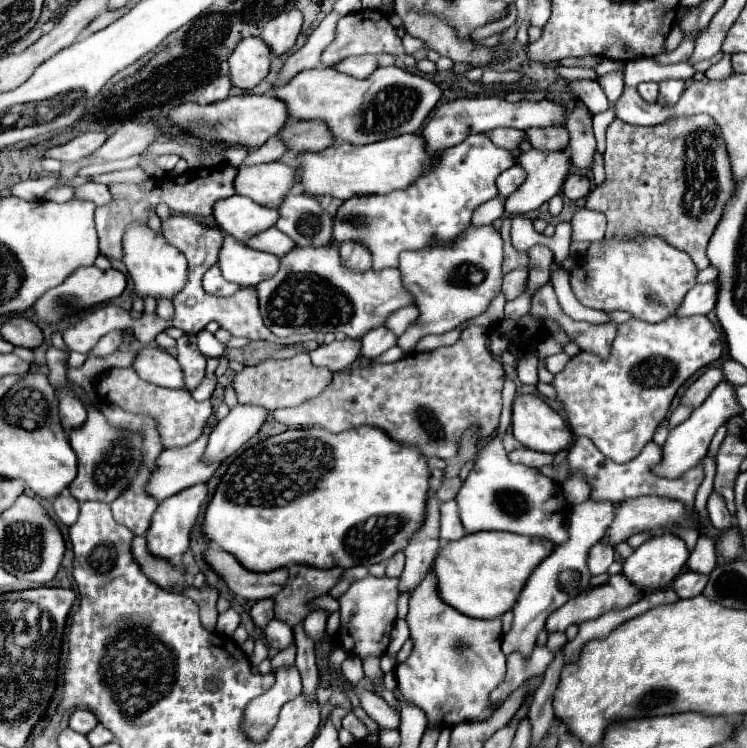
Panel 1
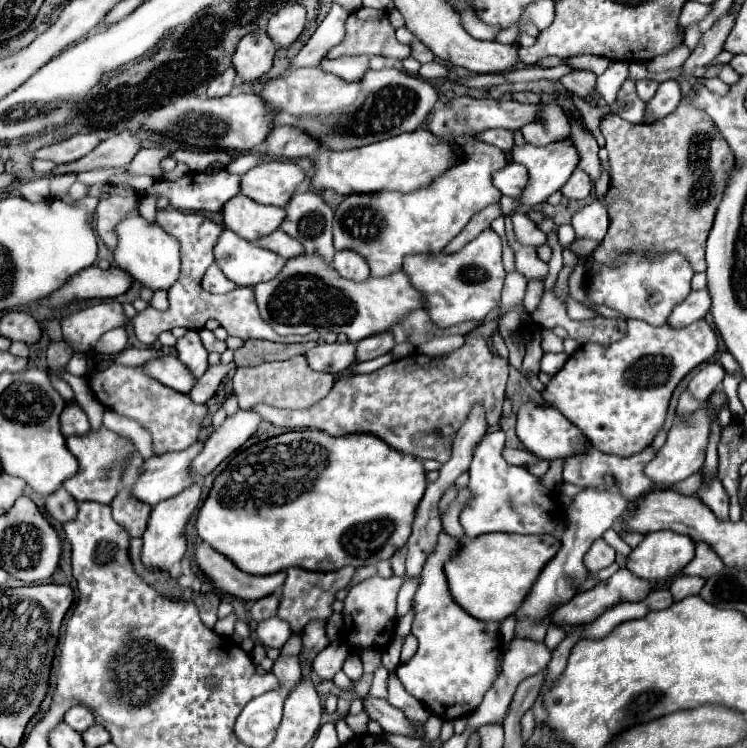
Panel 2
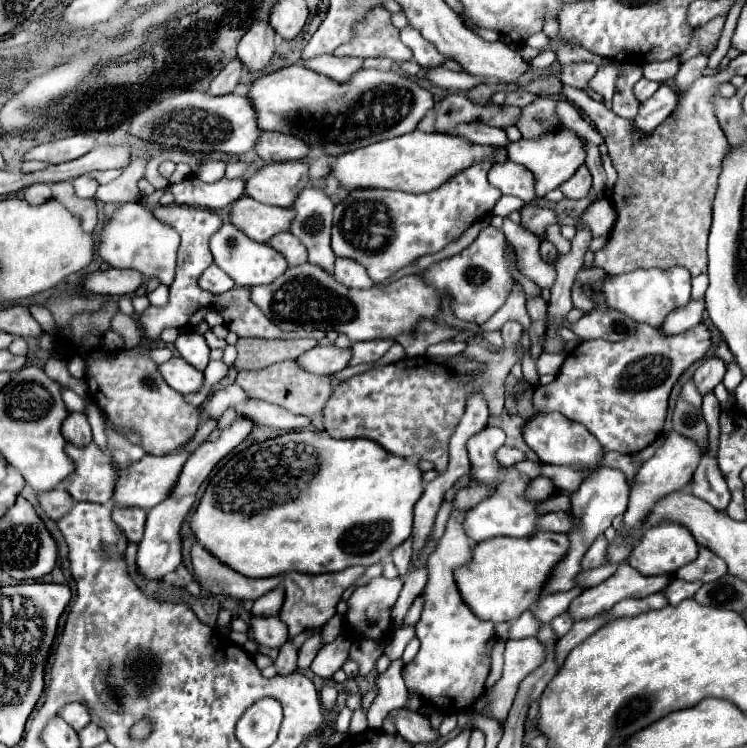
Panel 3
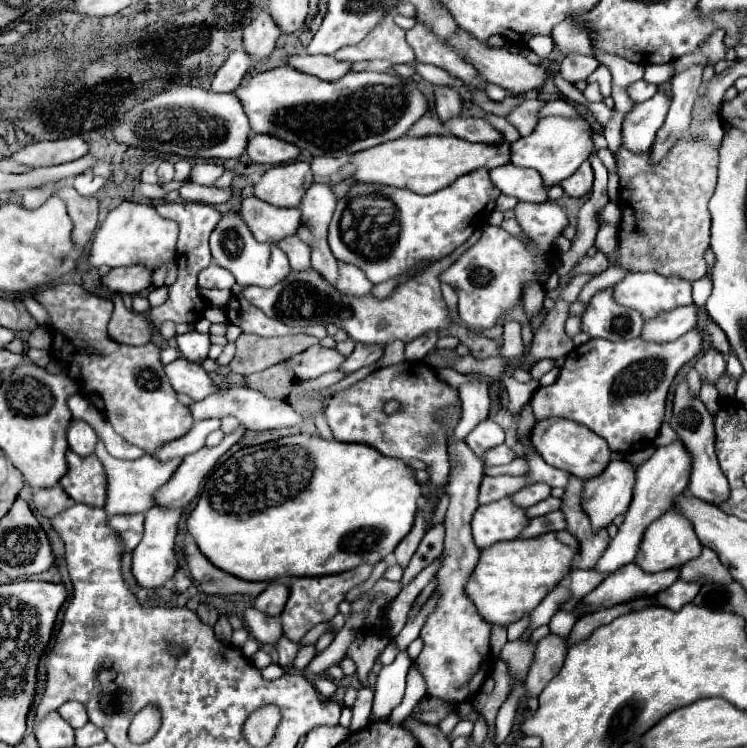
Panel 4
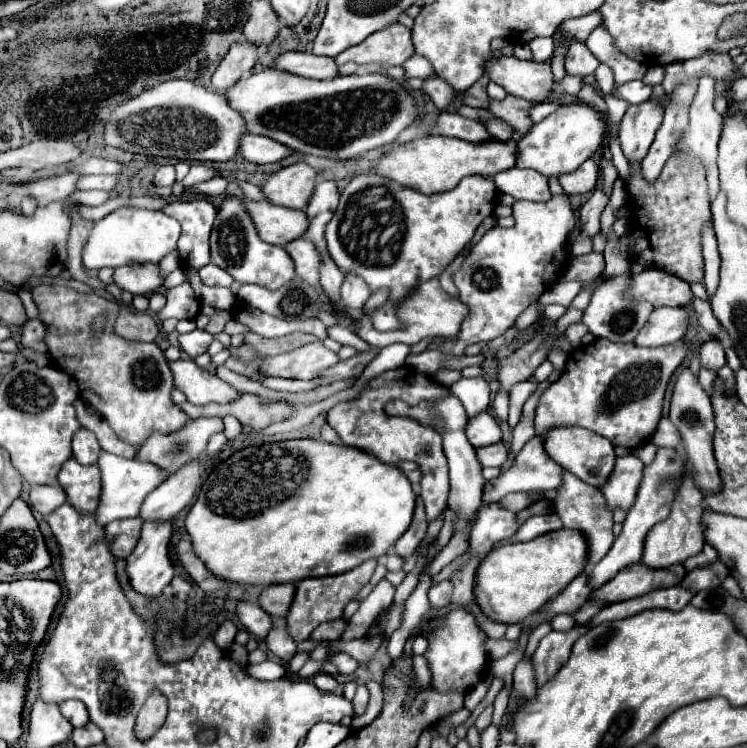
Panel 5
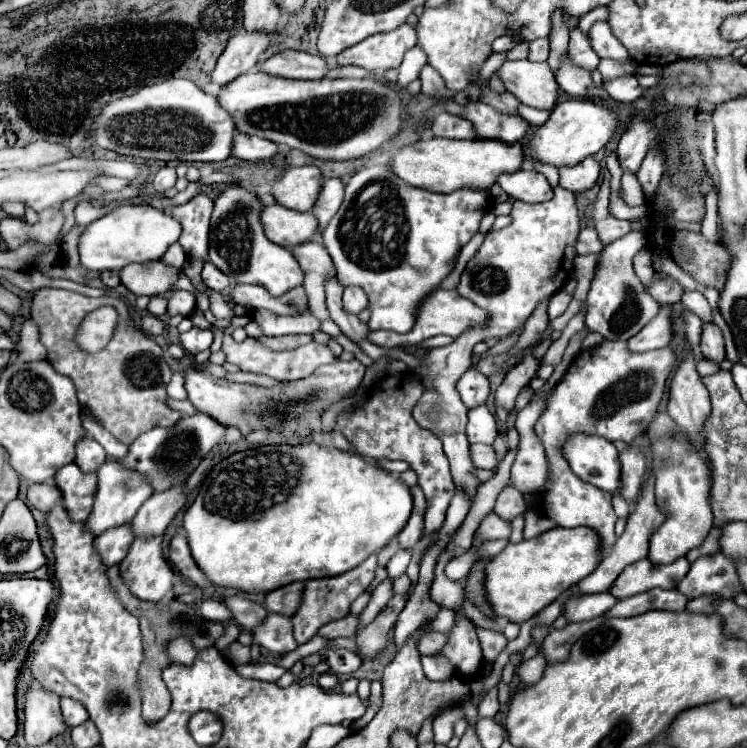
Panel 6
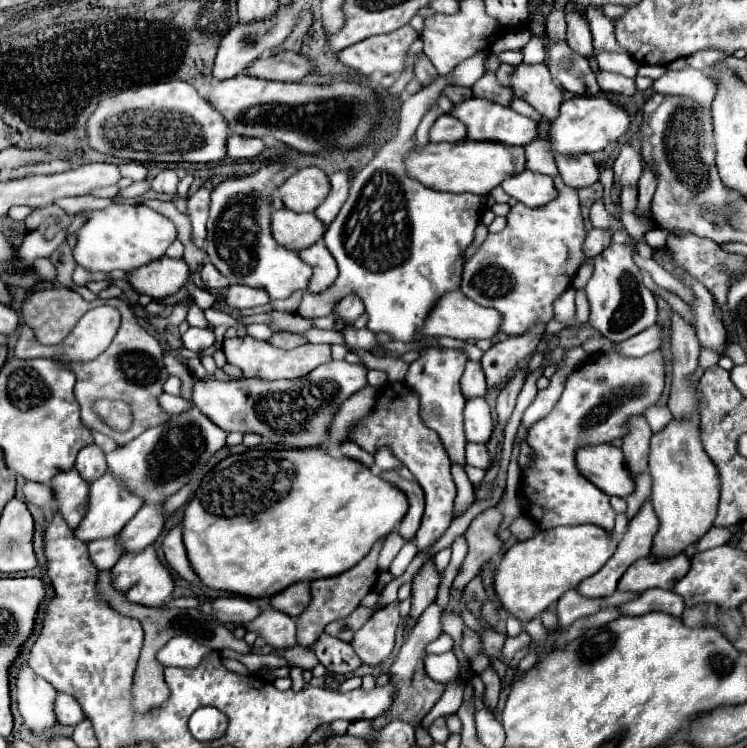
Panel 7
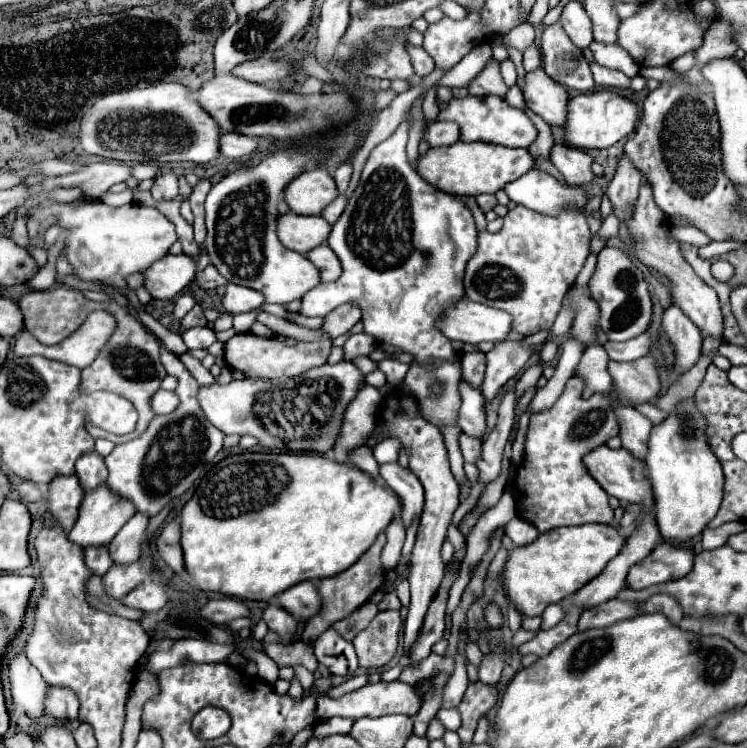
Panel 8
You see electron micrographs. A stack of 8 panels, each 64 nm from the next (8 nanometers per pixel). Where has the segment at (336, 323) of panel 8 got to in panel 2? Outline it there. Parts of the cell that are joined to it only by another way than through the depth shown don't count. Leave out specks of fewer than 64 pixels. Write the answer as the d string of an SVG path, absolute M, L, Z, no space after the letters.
M338 250L334 254L334 262L336 270L350 280L366 280L370 270L368 270L368 262L364 262L364 258L360 258L360 254L352 254L350 250Z

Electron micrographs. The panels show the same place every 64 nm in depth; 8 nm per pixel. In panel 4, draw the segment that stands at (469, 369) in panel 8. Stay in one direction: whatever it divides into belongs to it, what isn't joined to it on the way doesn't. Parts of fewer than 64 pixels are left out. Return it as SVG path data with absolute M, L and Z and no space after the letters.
M486 382L462 384L458 390L462 400L462 418L456 424L456 430L450 438L452 442L462 442L480 420L488 418L490 412L490 394Z

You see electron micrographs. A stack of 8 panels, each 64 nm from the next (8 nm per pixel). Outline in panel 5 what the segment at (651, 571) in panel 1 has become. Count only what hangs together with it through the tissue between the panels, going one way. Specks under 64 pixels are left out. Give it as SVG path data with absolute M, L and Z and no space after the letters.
M686 470L682 486L680 486L680 490L676 494L676 500L672 504L670 516L664 522L658 522L648 532L646 542L644 542L644 554L642 554L640 562L646 564L652 570L660 570L660 568L668 568L672 564L682 564L690 556L696 556L698 552L702 552L702 548L704 548L704 536L702 536L702 528L700 528L702 510L704 510L702 494L694 486L690 470Z

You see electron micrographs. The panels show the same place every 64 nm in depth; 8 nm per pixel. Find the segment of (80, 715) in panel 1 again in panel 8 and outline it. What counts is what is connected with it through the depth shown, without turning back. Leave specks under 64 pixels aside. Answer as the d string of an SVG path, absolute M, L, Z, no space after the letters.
M50 688L46 708L56 720L78 720L78 698L70 688Z

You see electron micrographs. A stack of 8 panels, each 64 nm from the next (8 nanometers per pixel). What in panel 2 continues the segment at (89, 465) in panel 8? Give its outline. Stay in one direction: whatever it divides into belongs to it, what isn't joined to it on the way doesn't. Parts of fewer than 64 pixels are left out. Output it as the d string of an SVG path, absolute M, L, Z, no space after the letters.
M66 402L64 410L60 414L60 424L62 424L64 436L82 436L90 430L88 416L76 402Z

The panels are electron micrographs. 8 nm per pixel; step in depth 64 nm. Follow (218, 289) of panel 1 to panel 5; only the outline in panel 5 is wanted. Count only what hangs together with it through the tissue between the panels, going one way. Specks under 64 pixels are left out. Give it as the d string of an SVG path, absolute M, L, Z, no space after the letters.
M216 264L204 266L198 274L202 278L202 284L206 284L206 286L226 286L226 288L230 288L232 282L234 282L234 278L228 272L224 272L222 268L218 268Z

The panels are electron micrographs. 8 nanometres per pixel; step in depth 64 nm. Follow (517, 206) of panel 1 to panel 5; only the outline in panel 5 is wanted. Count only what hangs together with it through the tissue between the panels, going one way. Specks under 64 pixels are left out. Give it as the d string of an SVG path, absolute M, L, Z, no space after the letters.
M584 104L562 106L542 122L534 124L532 130L522 136L516 144L516 166L534 168L546 178L560 178L562 174L574 172L584 160L588 160L602 144L606 134L606 118Z

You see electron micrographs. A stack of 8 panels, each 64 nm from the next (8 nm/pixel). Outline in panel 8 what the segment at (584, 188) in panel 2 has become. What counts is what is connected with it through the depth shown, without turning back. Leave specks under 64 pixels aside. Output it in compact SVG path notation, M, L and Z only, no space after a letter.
M554 144L550 160L570 186L584 186L594 180L592 156L584 150L572 150L568 146Z

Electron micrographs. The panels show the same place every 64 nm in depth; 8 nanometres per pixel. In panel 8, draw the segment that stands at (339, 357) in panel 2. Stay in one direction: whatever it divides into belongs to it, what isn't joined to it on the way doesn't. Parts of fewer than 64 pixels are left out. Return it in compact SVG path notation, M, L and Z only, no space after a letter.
M236 334L226 342L224 358L230 368L242 370L244 376L252 378L262 378L262 380L272 380L272 378L294 378L298 374L308 372L310 368L322 366L328 360L328 350L332 348L332 340L322 340L322 342L298 342L296 346L284 346L276 338L258 338L254 334Z

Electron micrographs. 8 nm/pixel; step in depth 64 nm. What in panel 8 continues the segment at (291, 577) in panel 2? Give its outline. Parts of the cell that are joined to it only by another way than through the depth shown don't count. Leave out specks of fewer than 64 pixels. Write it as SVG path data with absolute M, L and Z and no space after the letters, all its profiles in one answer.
M380 534L380 536L376 538L376 542L370 546L370 550L368 550L354 566L350 566L348 570L344 570L344 572L340 572L340 574L336 574L336 576L332 576L332 578L324 578L324 580L316 582L316 588L318 588L320 598L322 598L322 608L320 608L320 614L314 614L312 618L308 618L308 620L304 622L304 630L302 630L302 636L300 636L300 640L302 640L304 644L312 644L312 642L314 642L324 630L328 630L334 622L350 616L356 608L360 608L364 602L370 600L370 596L372 596L372 594L378 590L378 586L384 582L386 570L384 570L382 564L380 564L380 552L382 552L384 544L386 544L386 536Z

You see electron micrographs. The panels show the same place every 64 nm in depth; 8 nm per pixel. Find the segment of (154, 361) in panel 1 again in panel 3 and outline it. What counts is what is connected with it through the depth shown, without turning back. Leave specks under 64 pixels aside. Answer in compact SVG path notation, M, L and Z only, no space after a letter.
M174 356L168 362L160 364L158 372L168 382L168 386L174 388L180 394L190 394L190 392L200 390L202 380L204 380L202 372L198 372L194 366L190 366L188 362L184 362L178 356Z

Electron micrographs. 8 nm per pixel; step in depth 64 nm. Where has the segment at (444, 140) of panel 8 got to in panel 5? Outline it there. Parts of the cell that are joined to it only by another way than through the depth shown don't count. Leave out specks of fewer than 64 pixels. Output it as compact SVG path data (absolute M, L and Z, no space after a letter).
M442 112L438 116L438 128L442 136L452 136L452 138L460 138L466 142L486 142L492 140L490 132L486 130L486 126L478 120L470 120L460 116L458 112Z

